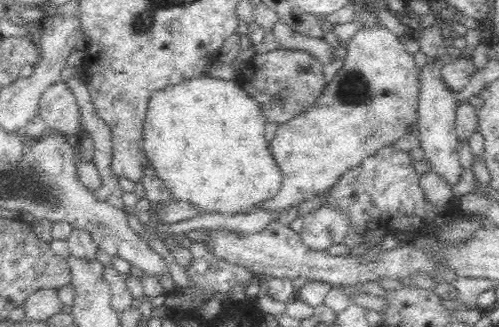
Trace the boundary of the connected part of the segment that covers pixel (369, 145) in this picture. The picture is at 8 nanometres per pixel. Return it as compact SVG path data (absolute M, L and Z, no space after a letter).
M373 19L361 23L345 47L345 65L329 81L319 101L277 127L269 151L281 173L281 185L275 195L251 207L279 215L287 207L327 193L349 169L355 169L383 145L393 145L415 123L421 85L415 55L405 51L405 41L399 41L391 29Z

